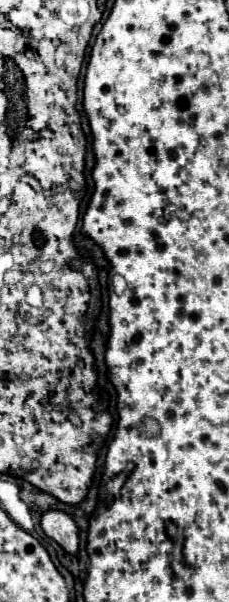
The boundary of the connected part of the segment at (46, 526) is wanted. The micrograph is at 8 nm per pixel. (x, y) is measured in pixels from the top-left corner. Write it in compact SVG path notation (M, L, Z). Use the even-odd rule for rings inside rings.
M47 511L41 517L41 529L51 539L55 537L57 543L71 555L79 553L79 527L77 523L63 511Z

